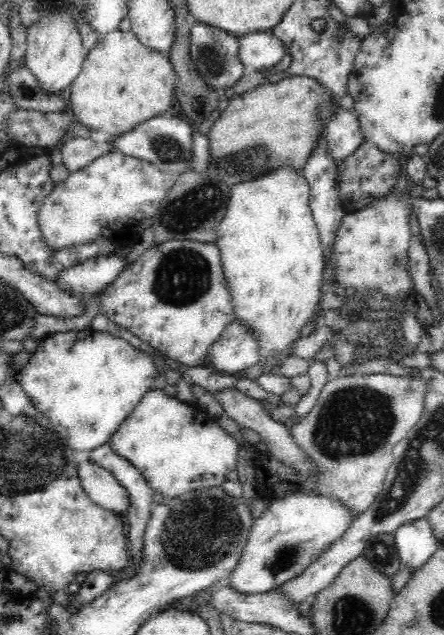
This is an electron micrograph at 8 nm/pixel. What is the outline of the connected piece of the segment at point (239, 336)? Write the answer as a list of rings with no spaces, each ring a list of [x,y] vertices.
[[[231,322],[208,348],[204,362],[214,372],[229,375],[254,368],[256,344],[250,330]]]

